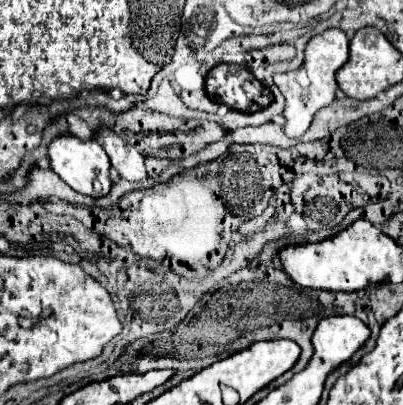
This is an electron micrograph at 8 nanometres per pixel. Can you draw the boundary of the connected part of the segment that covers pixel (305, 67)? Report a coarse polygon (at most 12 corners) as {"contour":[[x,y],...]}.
{"contour":[[339,28],[307,42],[297,70],[273,76],[285,96],[283,132],[303,136],[335,100],[349,58]]}

